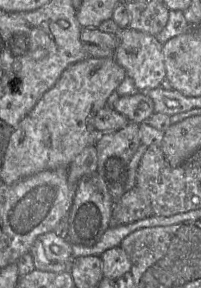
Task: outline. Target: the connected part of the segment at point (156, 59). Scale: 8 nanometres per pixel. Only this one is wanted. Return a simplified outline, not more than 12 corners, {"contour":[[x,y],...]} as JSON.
{"contour":[[112,18],[98,29],[117,38],[114,59],[138,91],[166,78],[156,36]]}

